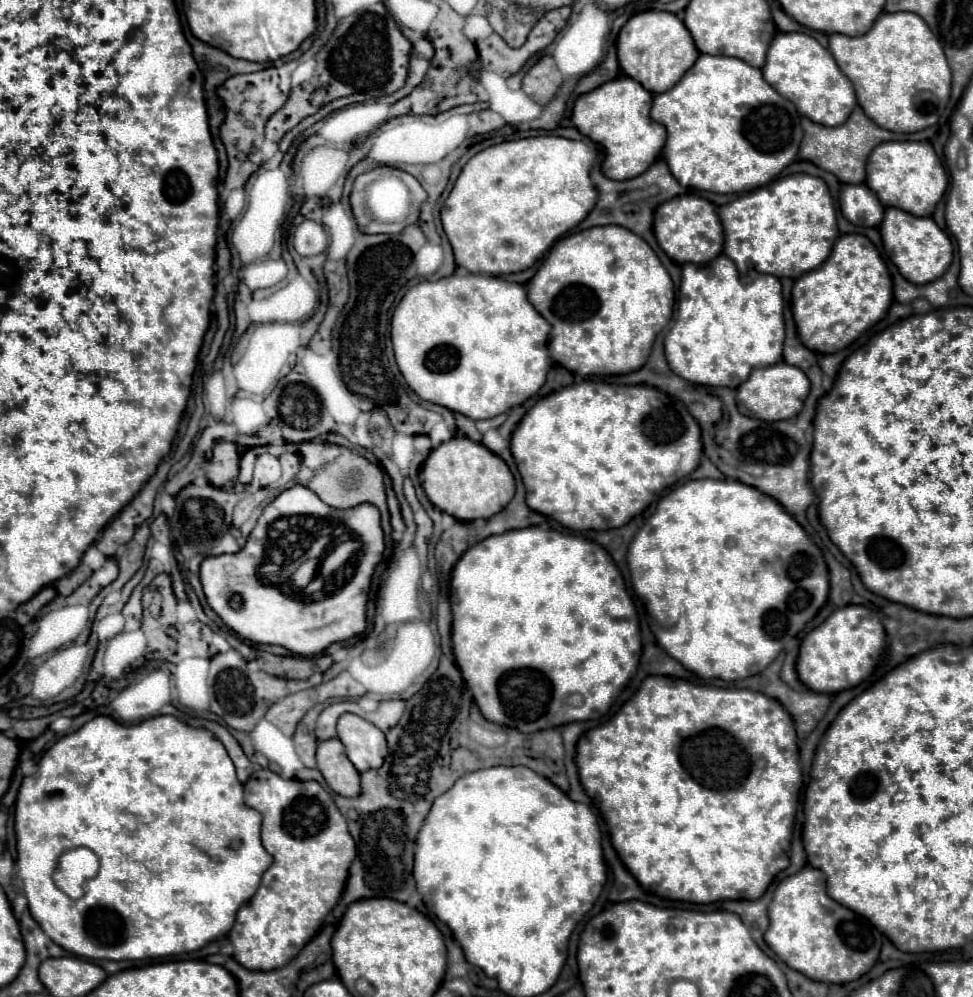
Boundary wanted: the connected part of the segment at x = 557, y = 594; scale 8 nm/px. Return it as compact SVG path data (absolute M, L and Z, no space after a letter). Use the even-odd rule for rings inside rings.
M541 527L515 529L515 531L501 533L501 535L491 535L491 537L483 539L481 543L473 545L471 549L467 549L467 551L461 555L461 559L455 563L453 573L451 573L451 611L453 611L453 637L451 637L451 641L453 641L455 663L457 663L459 671L461 671L461 675L463 675L463 679L465 679L467 687L471 689L473 699L475 699L475 703L477 703L481 715L483 715L487 721L491 721L491 723L497 723L497 725L503 725L503 727L513 727L513 729L517 729L517 731L521 731L521 733L535 733L535 731L541 731L541 729L559 727L559 725L573 723L573 721L587 721L587 719L595 719L595 717L605 715L605 713L609 711L609 707L611 707L615 695L619 693L619 689L621 689L621 687L631 679L631 675L635 673L637 663L639 663L639 657L641 657L641 637L637 637L637 633L639 633L639 619L637 619L633 601L629 599L629 593L627 593L627 589L625 589L625 581L623 581L619 569L615 567L613 559L609 557L609 553L607 553L601 545L597 545L597 543L593 543L593 541L587 541L587 539L583 539L583 537L577 537L577 535L563 535L563 533L553 531L553 529L541 529Z

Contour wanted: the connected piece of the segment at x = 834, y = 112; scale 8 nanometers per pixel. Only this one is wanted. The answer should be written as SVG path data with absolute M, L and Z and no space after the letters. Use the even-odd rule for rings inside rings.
M777 33L767 51L763 65L765 79L791 103L797 111L815 123L835 127L845 123L849 111L857 105L851 81L839 71L833 55L805 33Z

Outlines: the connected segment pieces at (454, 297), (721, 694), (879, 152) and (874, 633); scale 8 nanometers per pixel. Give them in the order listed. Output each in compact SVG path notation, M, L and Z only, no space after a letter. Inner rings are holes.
M451 275L451 277L443 277L439 281L419 281L417 285L413 285L405 297L399 301L399 305L393 311L393 319L391 319L391 341L393 341L393 353L395 353L395 361L399 365L399 371L403 375L403 379L407 381L407 385L423 399L423 401L431 401L437 405L443 405L455 413L461 413L473 421L479 419L491 419L497 417L505 411L509 411L515 405L525 403L531 395L535 395L539 391L539 387L545 383L547 371L549 371L549 351L547 351L547 335L549 335L549 323L545 319L541 319L541 315L537 315L537 311L533 311L533 305L527 301L525 295L525 287L519 283L509 283L503 281L499 277L491 277L491 275Z
M647 677L641 683L639 691L621 707L609 723L595 727L579 737L575 763L579 767L579 779L585 793L601 811L605 823L609 823L607 829L617 855L621 857L629 873L639 881L639 885L647 893L659 893L657 897L669 901L713 903L725 899L759 899L773 881L773 877L789 865L787 851L789 855L793 843L791 830L802 830L802 826L794 825L799 793L803 786L798 756L799 747L793 719L779 701L749 689L721 689L711 685L693 685L689 681L673 677Z
M889 141L881 143L873 149L873 153L867 159L867 187L879 197L881 205L885 207L897 207L901 211L909 211L917 217L931 217L935 211L935 205L941 201L945 189L947 189L947 173L935 155L935 149L929 141Z
M847 605L833 611L819 627L805 635L797 657L797 675L811 691L837 693L867 679L881 659L885 629L879 613L863 605Z

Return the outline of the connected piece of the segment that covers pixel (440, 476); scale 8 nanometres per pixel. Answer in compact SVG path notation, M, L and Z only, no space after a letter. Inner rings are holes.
M455 435L453 439L435 447L427 457L423 465L423 489L429 501L441 511L459 521L473 521L489 519L503 511L513 499L515 481L501 457L465 435Z

